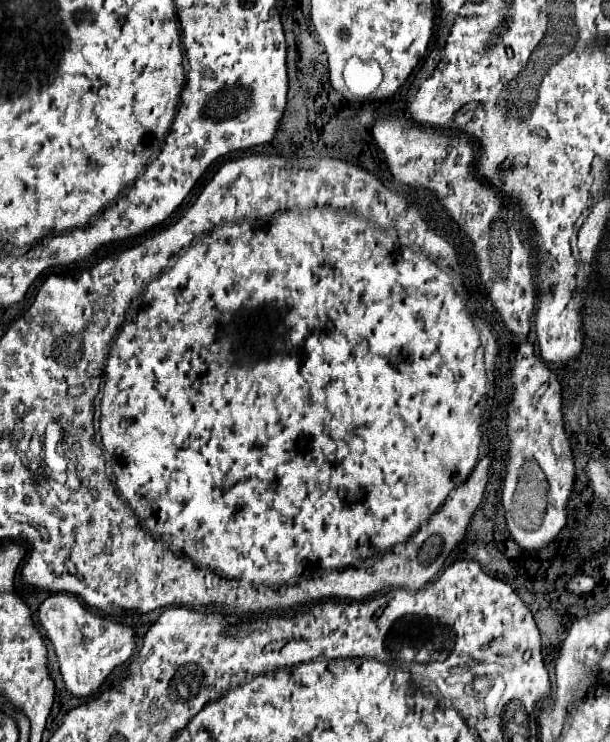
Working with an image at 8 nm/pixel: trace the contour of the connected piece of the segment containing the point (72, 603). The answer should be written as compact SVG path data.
M57 593L45 599L39 607L39 623L55 647L65 685L75 697L91 697L97 693L109 673L129 661L137 647L131 627L101 617L69 593Z

